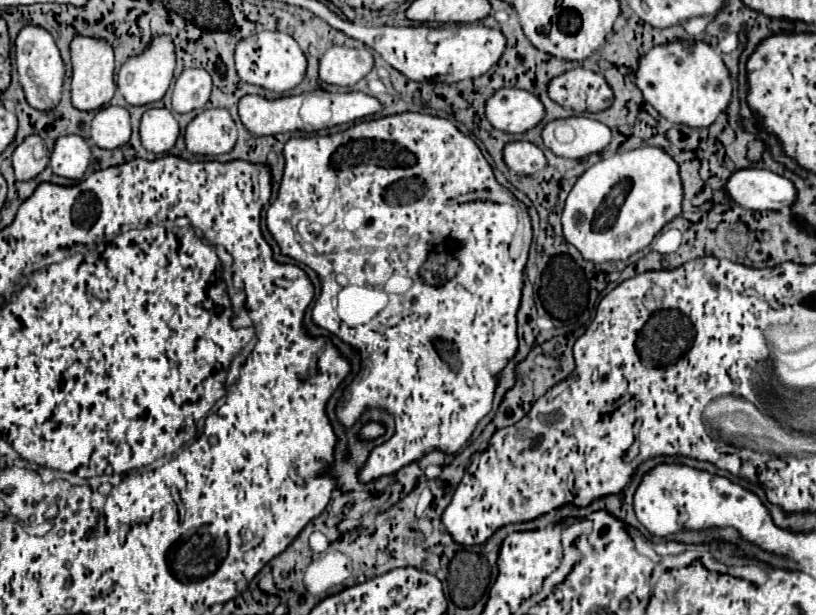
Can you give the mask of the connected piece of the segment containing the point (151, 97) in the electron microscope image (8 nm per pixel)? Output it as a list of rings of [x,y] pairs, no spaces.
[[[158,34],[158,36],[154,36],[150,40],[148,48],[142,54],[132,56],[122,64],[122,68],[118,72],[118,88],[120,88],[120,92],[122,92],[122,96],[126,98],[128,104],[142,106],[142,104],[158,102],[166,94],[166,90],[168,90],[168,86],[172,82],[174,66],[176,66],[174,44],[172,44],[170,36]]]

